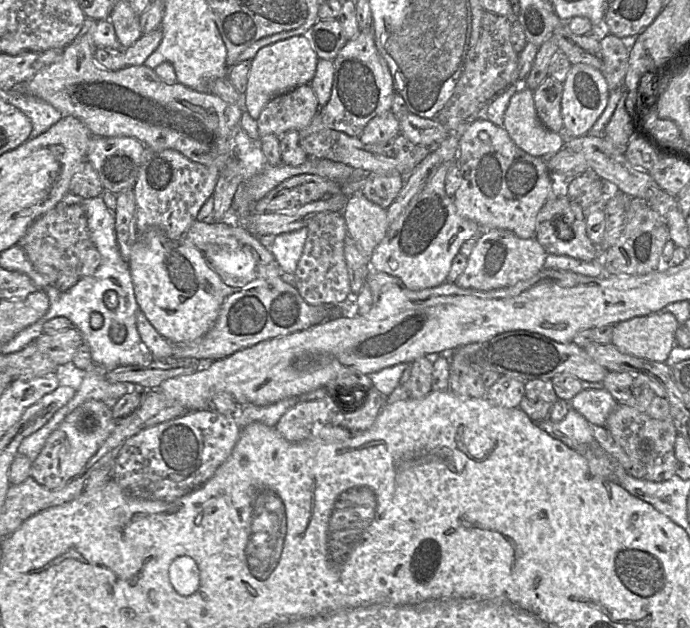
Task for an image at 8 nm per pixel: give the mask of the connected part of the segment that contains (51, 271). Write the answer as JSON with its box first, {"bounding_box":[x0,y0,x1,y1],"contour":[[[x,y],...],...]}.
{"bounding_box":[18,203,101,284],"contour":[[[58,203],[55,208],[37,218],[29,226],[18,244],[25,251],[35,270],[48,278],[49,284],[55,284],[64,270],[74,270],[79,278],[92,276],[101,264],[101,255],[90,239],[86,212],[80,205],[60,207]]]}

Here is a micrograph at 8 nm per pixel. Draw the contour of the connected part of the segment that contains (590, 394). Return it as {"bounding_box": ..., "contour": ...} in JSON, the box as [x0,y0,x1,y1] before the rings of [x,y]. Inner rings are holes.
{"bounding_box":[570,388,618,426],"contour":[[[604,388],[582,390],[570,400],[570,408],[579,412],[589,423],[598,426],[605,426],[609,414],[618,404]]]}

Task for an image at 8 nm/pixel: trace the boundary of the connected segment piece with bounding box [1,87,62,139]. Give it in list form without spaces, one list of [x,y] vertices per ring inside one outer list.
[[[16,87],[3,93],[1,97],[30,119],[32,131],[29,139],[34,139],[44,133],[62,118],[62,114],[52,105],[39,98],[20,92]]]

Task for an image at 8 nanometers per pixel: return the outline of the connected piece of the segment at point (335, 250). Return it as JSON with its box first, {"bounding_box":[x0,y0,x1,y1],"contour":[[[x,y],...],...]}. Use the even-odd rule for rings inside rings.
{"bounding_box":[293,212,352,306],"contour":[[[341,212],[318,214],[310,221],[307,229],[308,236],[293,276],[293,283],[303,299],[312,306],[349,302],[352,299],[351,284],[344,257],[344,242],[348,233],[343,214]]]}

